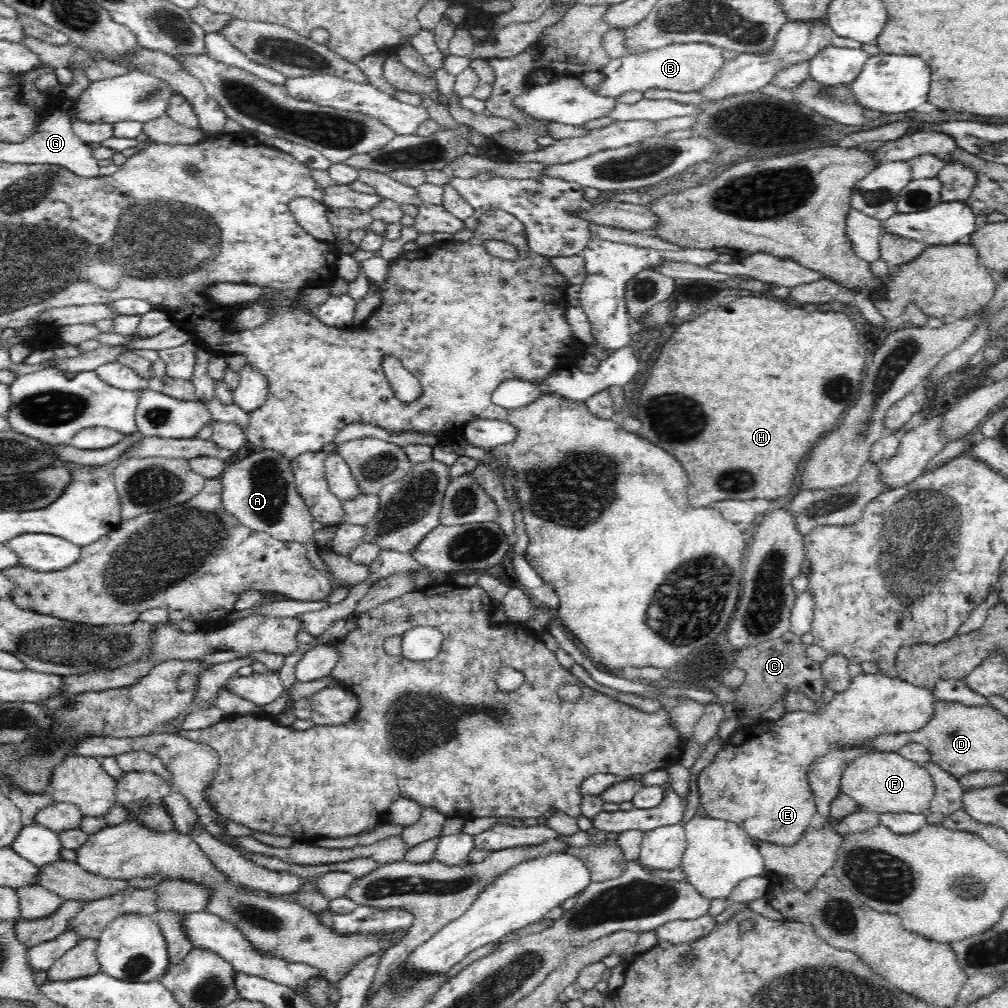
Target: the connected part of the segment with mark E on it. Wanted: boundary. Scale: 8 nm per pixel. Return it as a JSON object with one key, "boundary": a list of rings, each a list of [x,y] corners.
{"boundary":[[[878,672],[875,674],[860,673],[852,679],[848,690],[844,692],[835,692],[834,698],[828,702],[826,706],[820,708],[818,714],[813,712],[804,712],[803,710],[796,710],[796,712],[784,712],[777,720],[764,720],[756,724],[749,725],[746,728],[738,726],[731,734],[730,738],[724,741],[722,749],[717,754],[714,761],[708,764],[700,776],[698,776],[698,791],[701,799],[701,808],[708,814],[710,818],[730,821],[736,823],[750,838],[756,842],[772,843],[777,845],[791,845],[800,840],[801,834],[810,826],[810,821],[813,816],[818,812],[816,807],[815,794],[812,792],[810,786],[810,779],[808,779],[808,770],[812,766],[812,761],[818,760],[820,756],[828,752],[836,752],[838,750],[852,749],[852,746],[861,746],[862,743],[876,740],[881,734],[884,733],[899,733],[899,732],[912,732],[920,730],[926,726],[926,723],[932,718],[934,714],[935,700],[933,691],[920,686],[914,686],[910,682],[904,682],[896,677],[889,677]]]}

